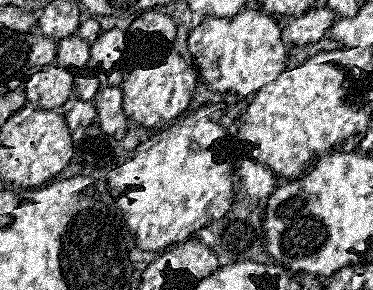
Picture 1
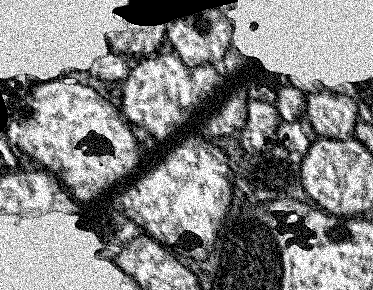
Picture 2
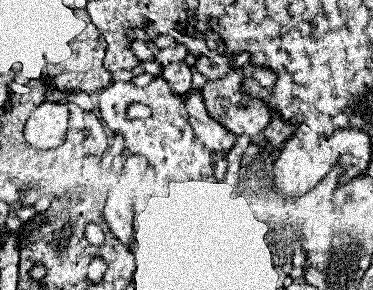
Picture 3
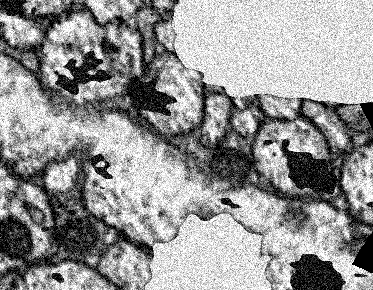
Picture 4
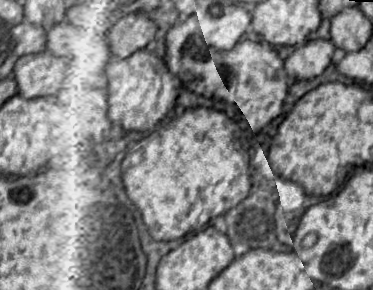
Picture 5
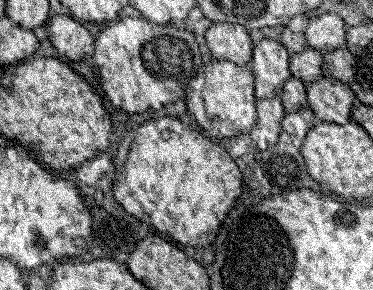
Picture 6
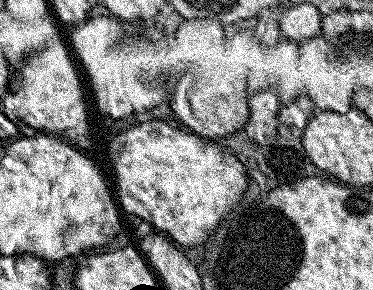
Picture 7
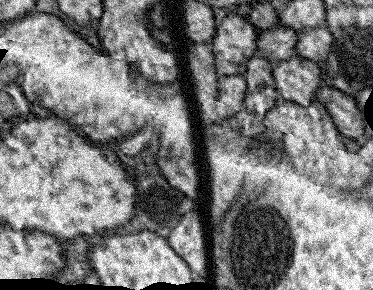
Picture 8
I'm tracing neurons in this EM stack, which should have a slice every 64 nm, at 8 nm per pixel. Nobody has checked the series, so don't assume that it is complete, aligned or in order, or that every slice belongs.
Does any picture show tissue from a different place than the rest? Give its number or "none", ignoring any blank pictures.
3

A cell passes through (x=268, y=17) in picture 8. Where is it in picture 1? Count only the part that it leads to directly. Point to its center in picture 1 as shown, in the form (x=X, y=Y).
(x=89, y=30)

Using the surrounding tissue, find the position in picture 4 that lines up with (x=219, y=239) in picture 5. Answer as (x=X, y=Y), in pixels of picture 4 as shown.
(x=113, y=251)

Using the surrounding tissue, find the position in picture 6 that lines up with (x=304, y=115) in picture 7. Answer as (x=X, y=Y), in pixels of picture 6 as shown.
(x=306, y=124)

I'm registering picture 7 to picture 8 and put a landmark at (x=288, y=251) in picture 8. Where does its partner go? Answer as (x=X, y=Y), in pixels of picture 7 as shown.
(x=295, y=252)

